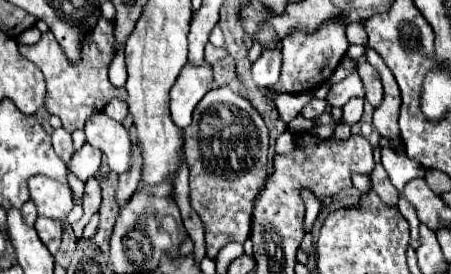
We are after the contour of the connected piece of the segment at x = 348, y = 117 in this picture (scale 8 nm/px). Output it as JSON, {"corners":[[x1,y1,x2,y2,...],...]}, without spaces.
{"corners":[[351,98,345,106,343,106,343,120,347,124,357,124,359,118,363,114,363,98]]}

